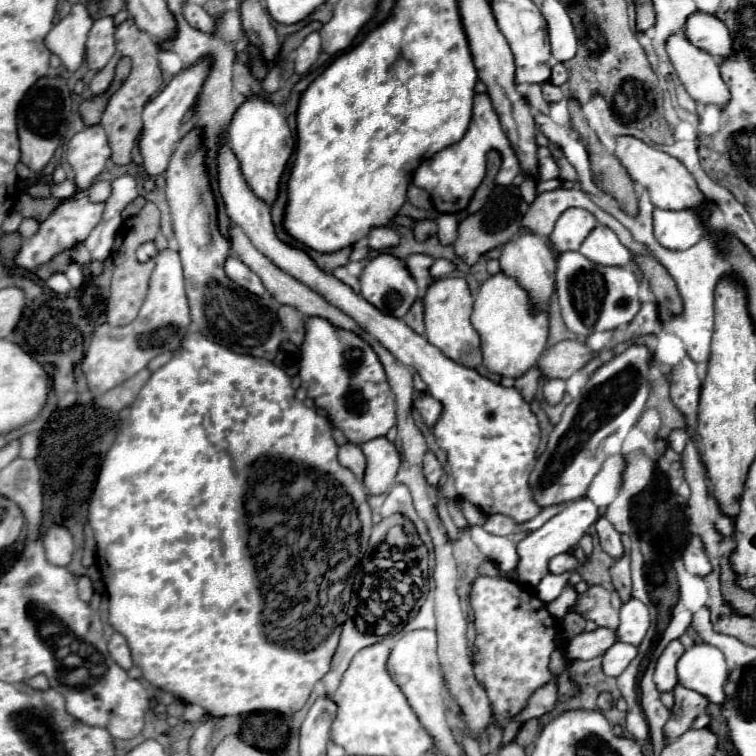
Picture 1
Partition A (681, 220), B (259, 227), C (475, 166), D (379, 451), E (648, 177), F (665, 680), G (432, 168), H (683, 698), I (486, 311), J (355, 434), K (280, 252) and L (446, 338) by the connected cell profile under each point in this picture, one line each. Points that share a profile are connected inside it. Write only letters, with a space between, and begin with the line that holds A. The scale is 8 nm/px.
A
B K
C G
D
E
F
H
I
J
L

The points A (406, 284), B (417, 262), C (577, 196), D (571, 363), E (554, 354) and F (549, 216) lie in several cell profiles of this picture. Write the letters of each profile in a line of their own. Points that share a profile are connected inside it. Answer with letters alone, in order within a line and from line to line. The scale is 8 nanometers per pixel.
A
B
C F
D E

